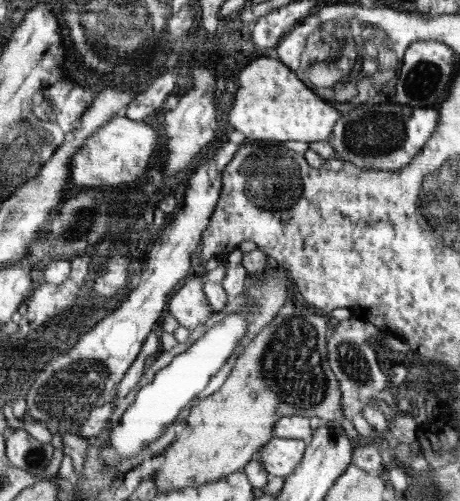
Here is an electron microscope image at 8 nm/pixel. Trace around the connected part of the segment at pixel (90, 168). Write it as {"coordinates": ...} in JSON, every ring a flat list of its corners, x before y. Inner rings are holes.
{"coordinates":[[126,116,112,117,110,121,87,136,81,146,70,157,70,185,72,191,87,189,89,187,130,186,140,182,146,174,148,158,152,160,156,150,156,130,153,126,142,120,130,120]]}

